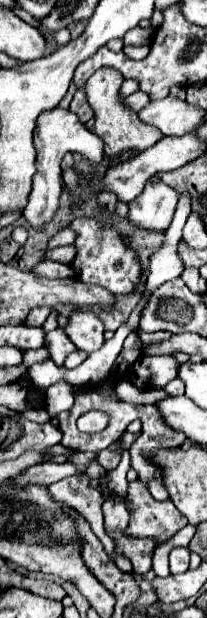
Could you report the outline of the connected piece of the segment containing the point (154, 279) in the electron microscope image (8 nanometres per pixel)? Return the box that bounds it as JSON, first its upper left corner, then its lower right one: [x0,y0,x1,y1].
[145,196,191,292]

